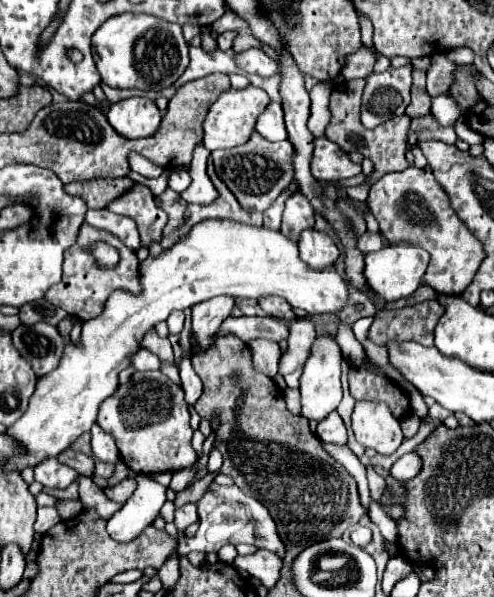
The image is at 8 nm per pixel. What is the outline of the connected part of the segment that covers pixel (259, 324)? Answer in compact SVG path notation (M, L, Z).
M229 317L227 321L223 321L217 337L225 333L235 333L245 343L251 339L269 339L269 341L279 343L287 339L289 327L273 317L239 317L239 319Z

